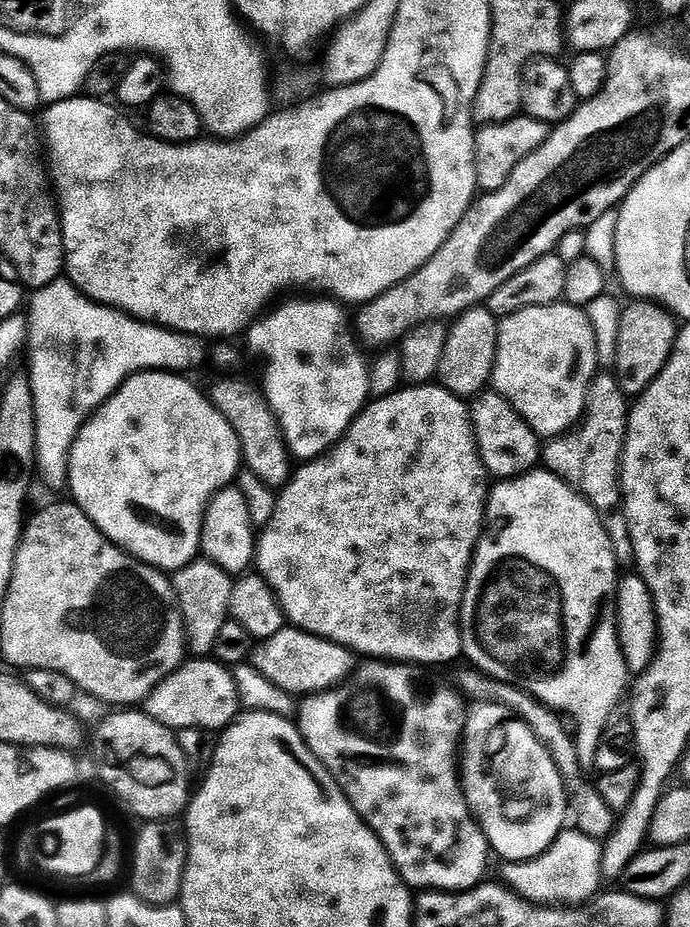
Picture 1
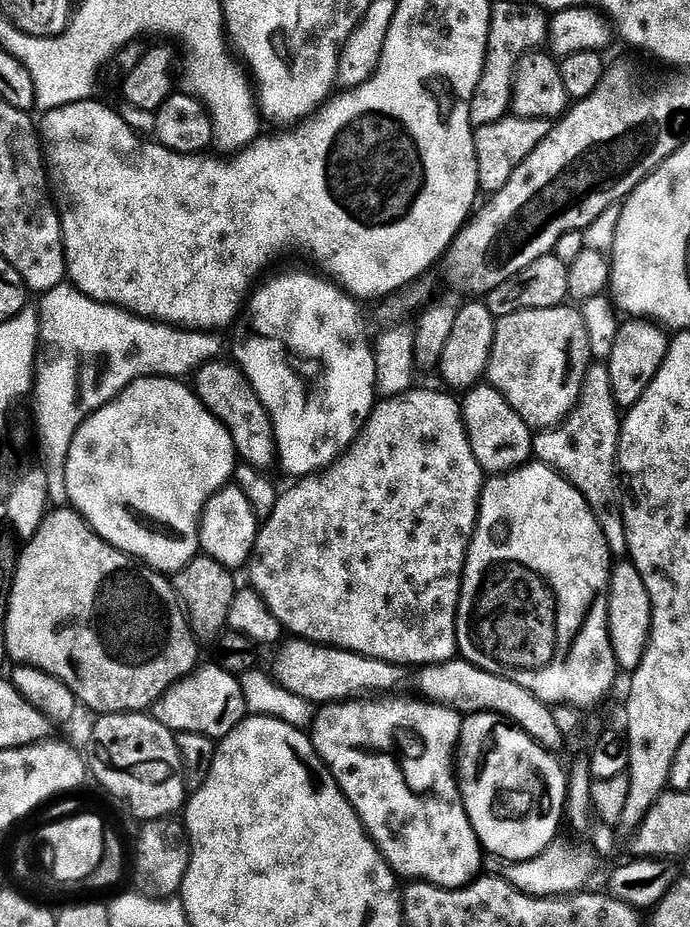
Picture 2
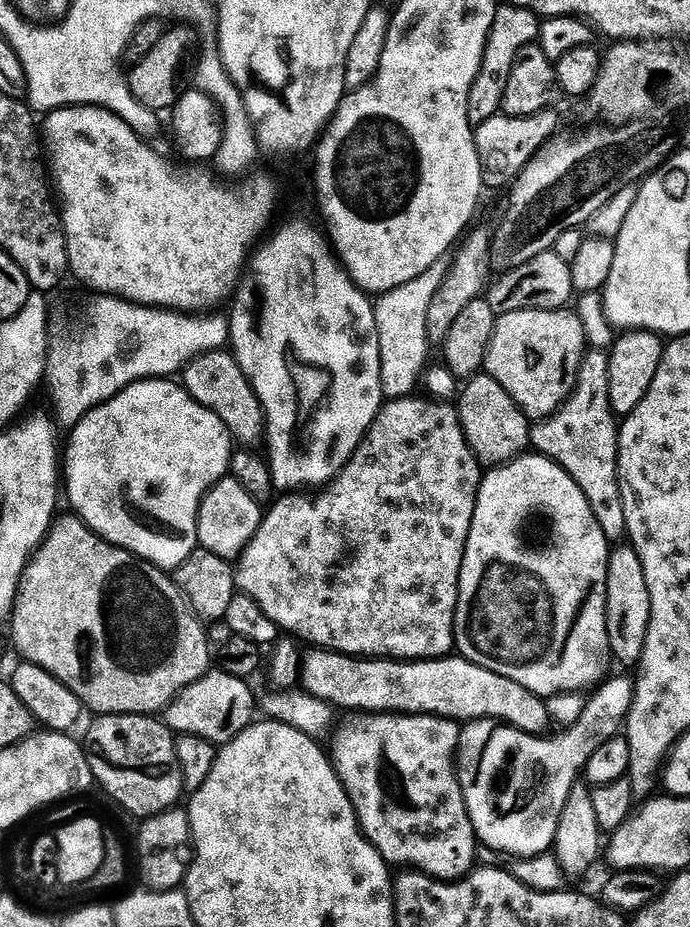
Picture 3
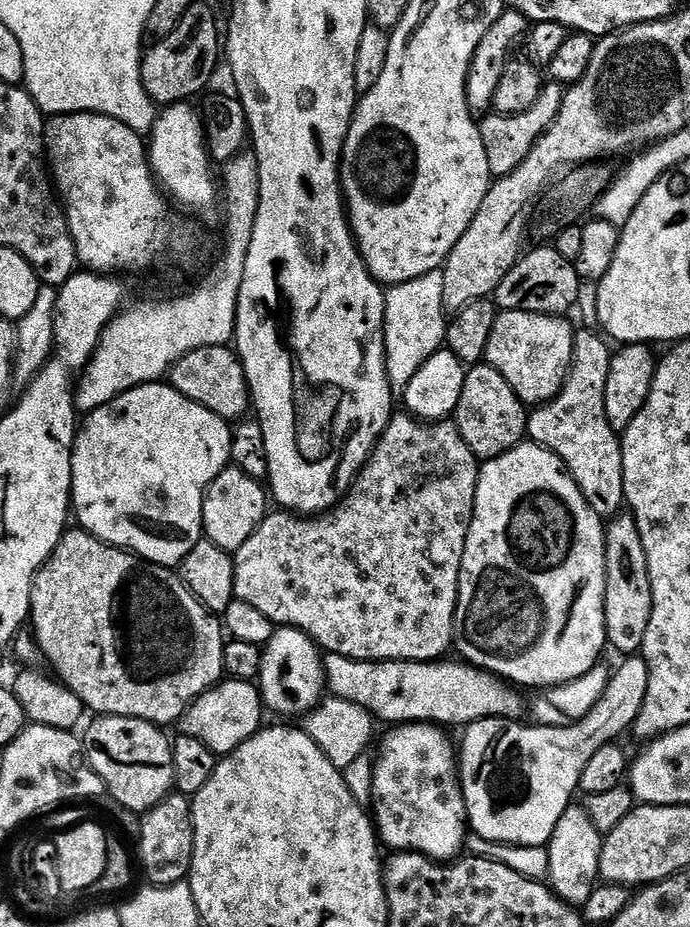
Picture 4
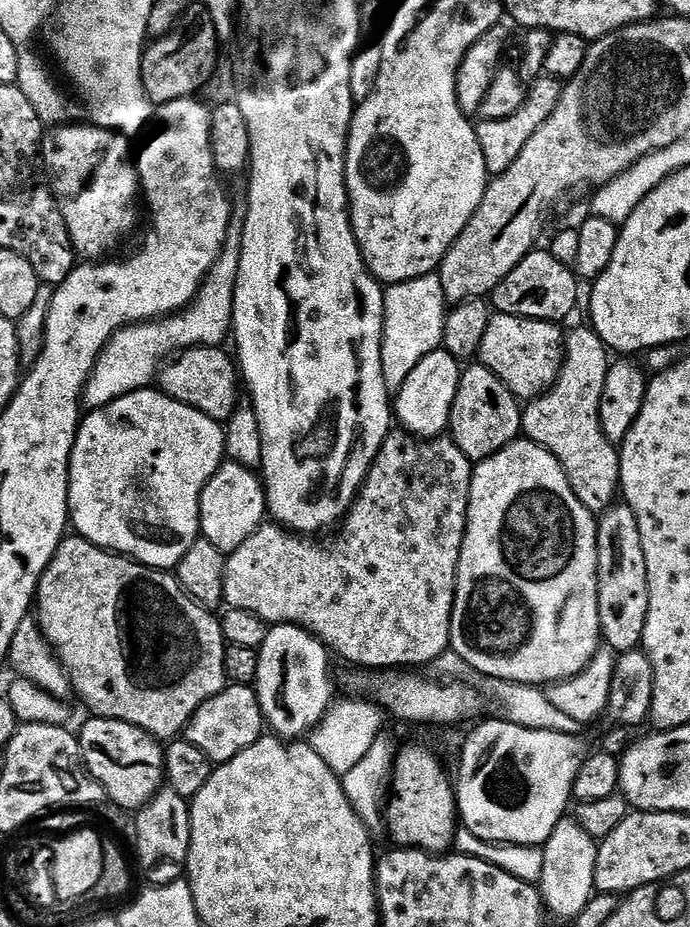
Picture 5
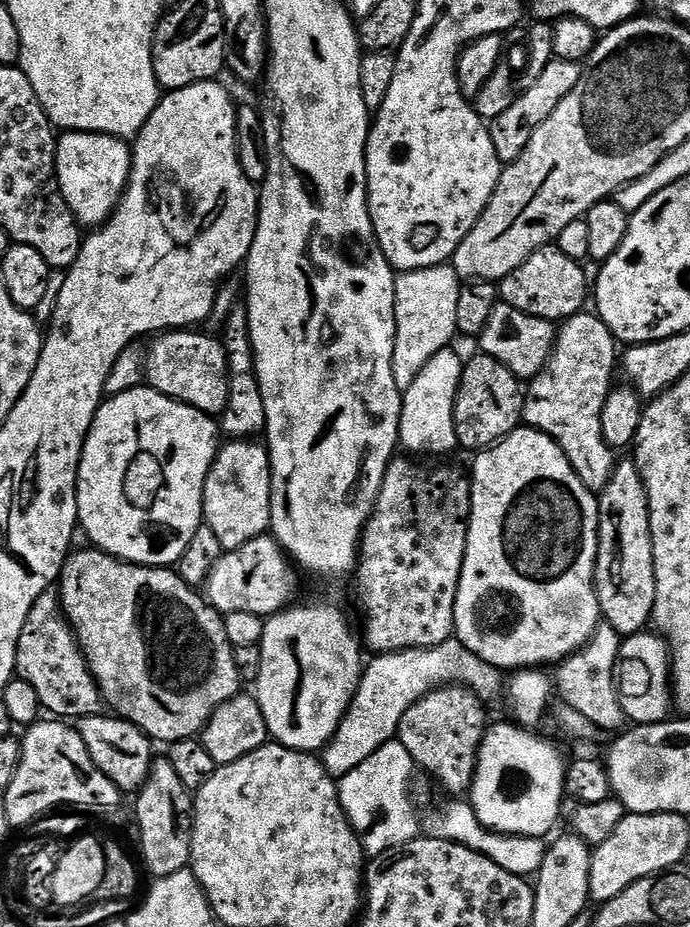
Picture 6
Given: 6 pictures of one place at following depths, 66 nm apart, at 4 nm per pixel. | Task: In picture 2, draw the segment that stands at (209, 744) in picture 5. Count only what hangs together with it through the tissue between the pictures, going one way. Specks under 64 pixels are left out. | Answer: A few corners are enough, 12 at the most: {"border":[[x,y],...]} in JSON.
{"border":[[197,667],[151,715],[221,741],[249,715],[239,679]]}

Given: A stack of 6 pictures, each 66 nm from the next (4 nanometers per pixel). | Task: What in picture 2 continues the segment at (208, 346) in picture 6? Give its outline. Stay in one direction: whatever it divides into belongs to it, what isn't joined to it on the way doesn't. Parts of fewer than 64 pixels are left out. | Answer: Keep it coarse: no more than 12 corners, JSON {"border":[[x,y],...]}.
{"border":[[197,368],[196,397],[226,426],[237,457],[278,460],[274,426],[243,370]]}

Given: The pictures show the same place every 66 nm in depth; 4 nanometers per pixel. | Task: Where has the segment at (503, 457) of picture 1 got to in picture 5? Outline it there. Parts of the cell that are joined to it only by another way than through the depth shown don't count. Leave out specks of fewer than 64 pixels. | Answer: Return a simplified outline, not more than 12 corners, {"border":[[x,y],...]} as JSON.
{"border":[[485,364],[460,373],[450,438],[479,462],[521,435],[522,404]]}

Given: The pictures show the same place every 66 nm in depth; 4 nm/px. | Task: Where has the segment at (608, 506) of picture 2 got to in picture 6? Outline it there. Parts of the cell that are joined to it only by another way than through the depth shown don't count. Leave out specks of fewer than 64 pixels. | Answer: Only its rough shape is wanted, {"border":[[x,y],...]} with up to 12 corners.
{"border":[[591,311],[559,325],[524,392],[549,436],[594,494],[612,477],[602,406],[616,337]]}

